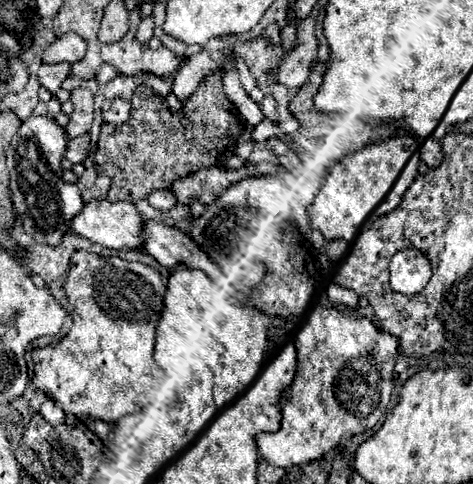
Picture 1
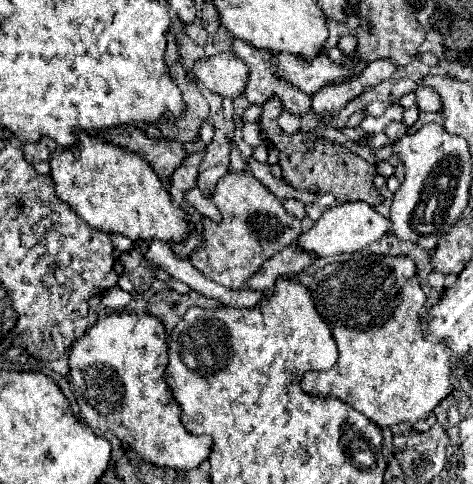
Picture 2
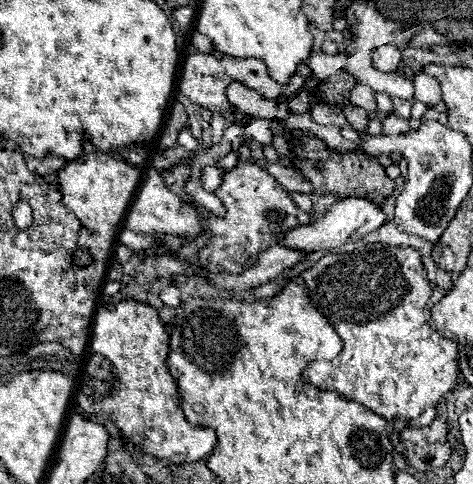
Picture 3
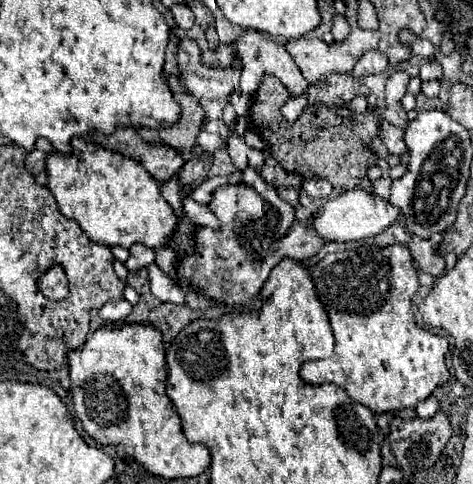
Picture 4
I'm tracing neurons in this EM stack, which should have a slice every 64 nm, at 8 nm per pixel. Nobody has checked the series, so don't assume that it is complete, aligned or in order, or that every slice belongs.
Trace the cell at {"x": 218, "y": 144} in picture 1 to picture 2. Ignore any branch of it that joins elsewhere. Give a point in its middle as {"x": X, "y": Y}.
{"x": 309, "y": 163}

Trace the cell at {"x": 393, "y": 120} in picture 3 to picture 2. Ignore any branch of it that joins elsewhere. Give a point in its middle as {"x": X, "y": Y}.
{"x": 396, "y": 130}

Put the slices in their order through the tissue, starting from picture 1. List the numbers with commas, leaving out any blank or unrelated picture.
1, 4, 2, 3

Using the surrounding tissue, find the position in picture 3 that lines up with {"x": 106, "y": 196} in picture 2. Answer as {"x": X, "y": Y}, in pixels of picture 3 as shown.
{"x": 112, "y": 207}

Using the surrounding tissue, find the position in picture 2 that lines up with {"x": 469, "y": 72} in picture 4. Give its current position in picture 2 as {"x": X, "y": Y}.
{"x": 471, "y": 83}

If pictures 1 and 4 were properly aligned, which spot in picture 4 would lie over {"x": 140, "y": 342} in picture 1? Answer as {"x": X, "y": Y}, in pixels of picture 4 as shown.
{"x": 343, "y": 330}

